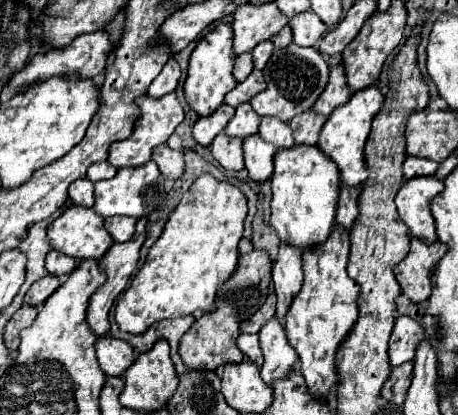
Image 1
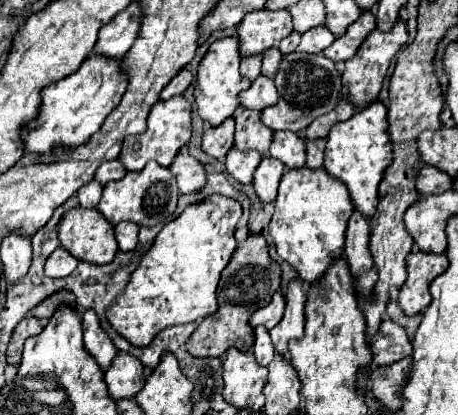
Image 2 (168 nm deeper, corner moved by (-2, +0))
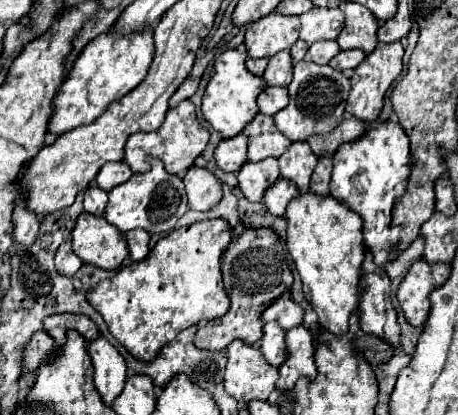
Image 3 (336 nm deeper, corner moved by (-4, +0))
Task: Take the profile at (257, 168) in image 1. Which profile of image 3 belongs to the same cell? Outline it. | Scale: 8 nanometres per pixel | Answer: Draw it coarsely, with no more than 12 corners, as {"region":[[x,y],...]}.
{"region":[[280,178],[264,194],[270,214],[284,216],[298,194],[294,182]]}

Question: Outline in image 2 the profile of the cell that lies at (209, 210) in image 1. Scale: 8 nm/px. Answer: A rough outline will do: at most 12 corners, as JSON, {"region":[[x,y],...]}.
{"region":[[240,202],[186,206],[108,308],[142,348],[218,308]]}

